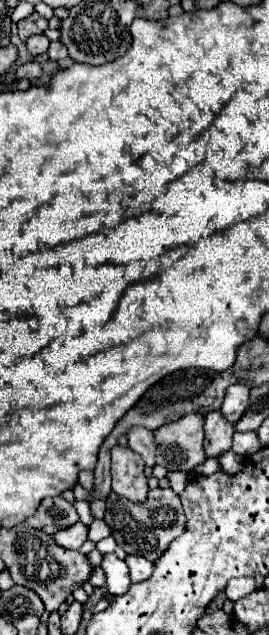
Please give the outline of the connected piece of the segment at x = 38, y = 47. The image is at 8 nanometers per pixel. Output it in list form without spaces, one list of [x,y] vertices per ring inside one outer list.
[[[39,34],[39,36],[31,36],[27,42],[27,50],[33,54],[33,56],[39,56],[39,54],[45,54],[47,48],[49,48],[49,40],[45,34]]]

